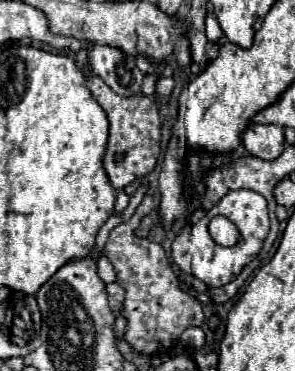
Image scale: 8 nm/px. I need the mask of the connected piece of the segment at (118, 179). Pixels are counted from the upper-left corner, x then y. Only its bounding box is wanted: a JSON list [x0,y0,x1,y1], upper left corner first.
[86,76,162,190]

